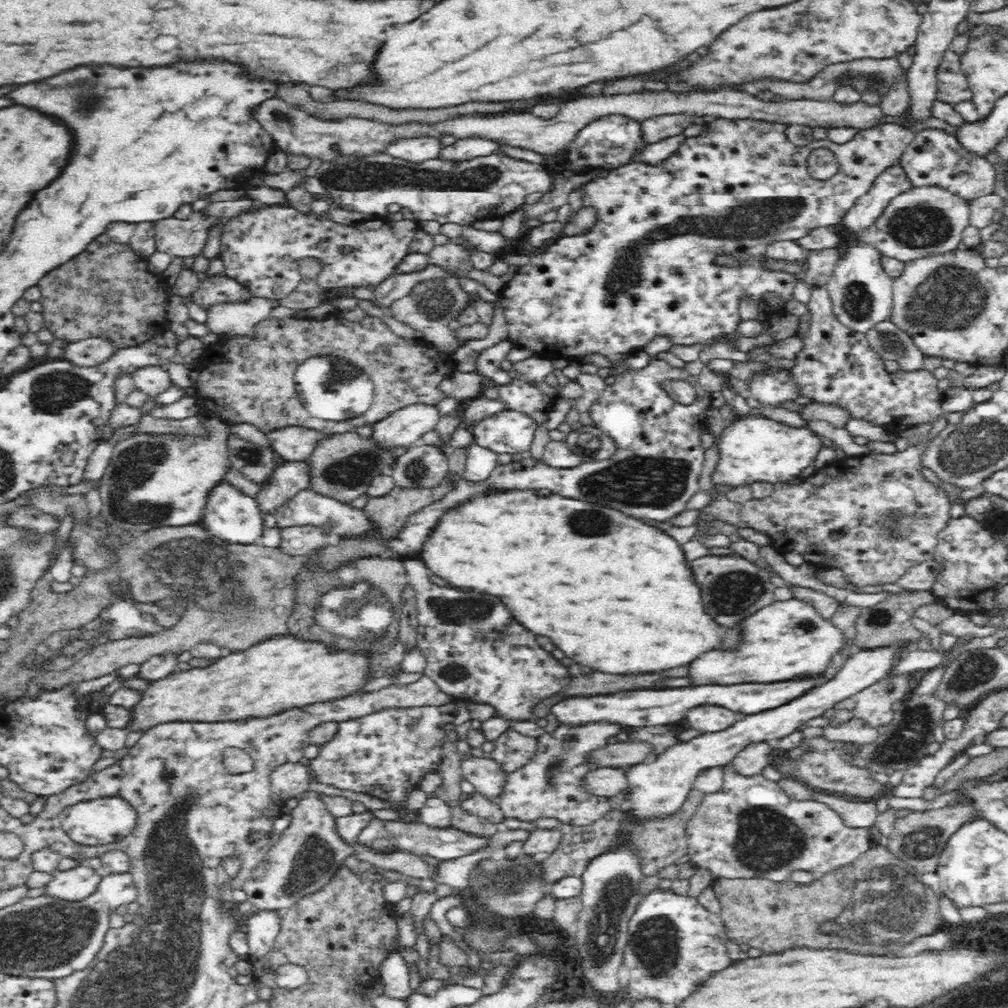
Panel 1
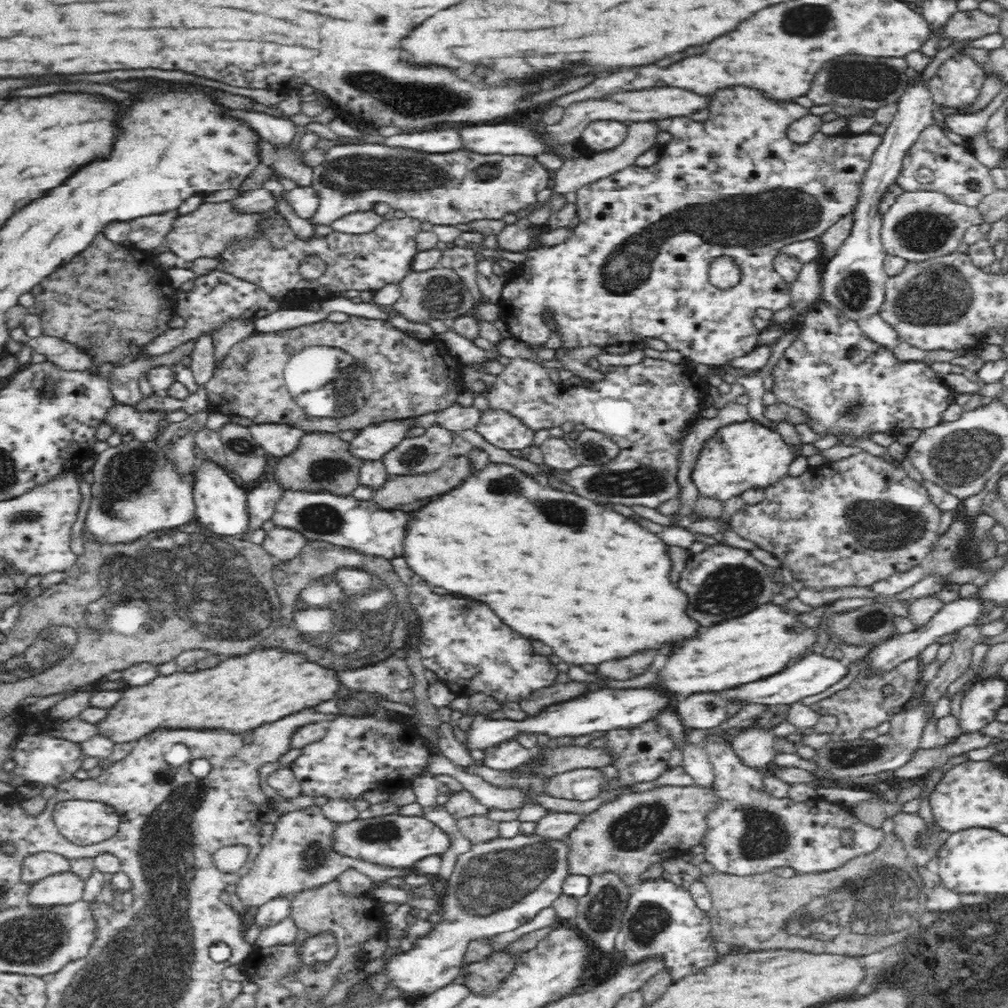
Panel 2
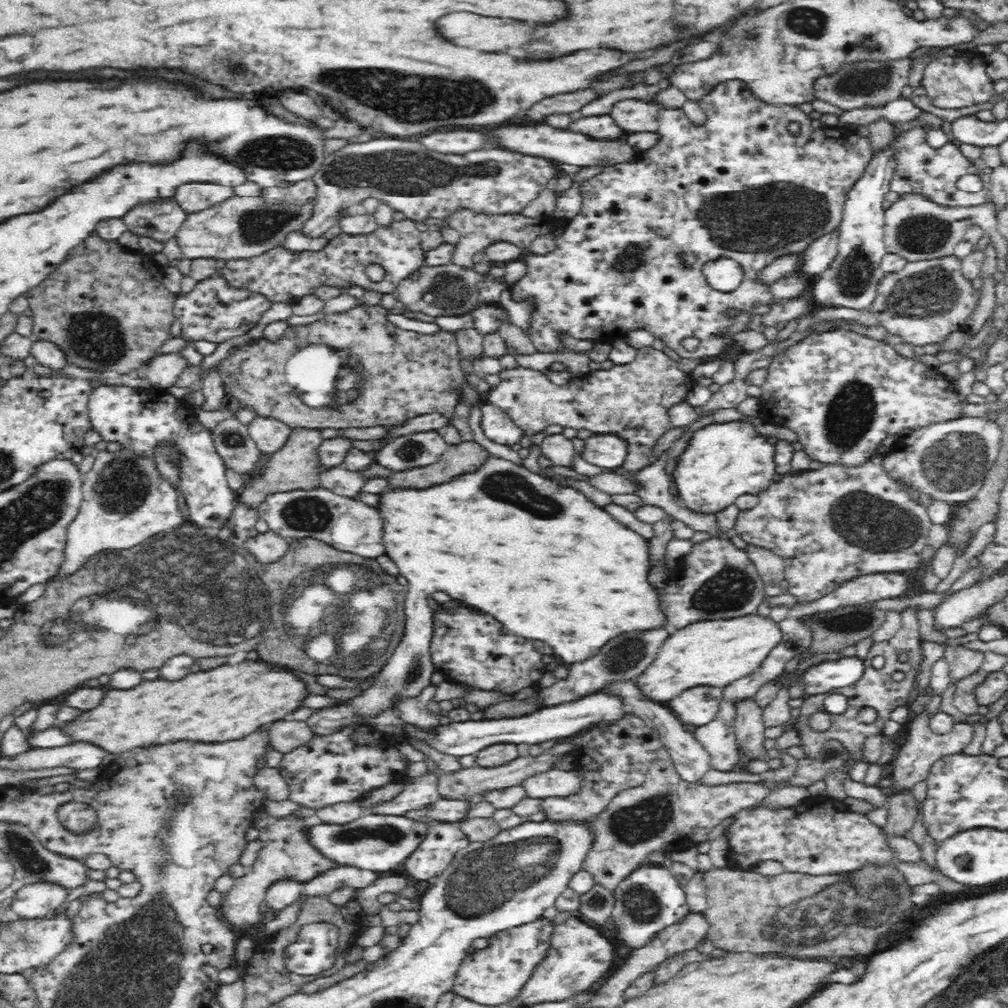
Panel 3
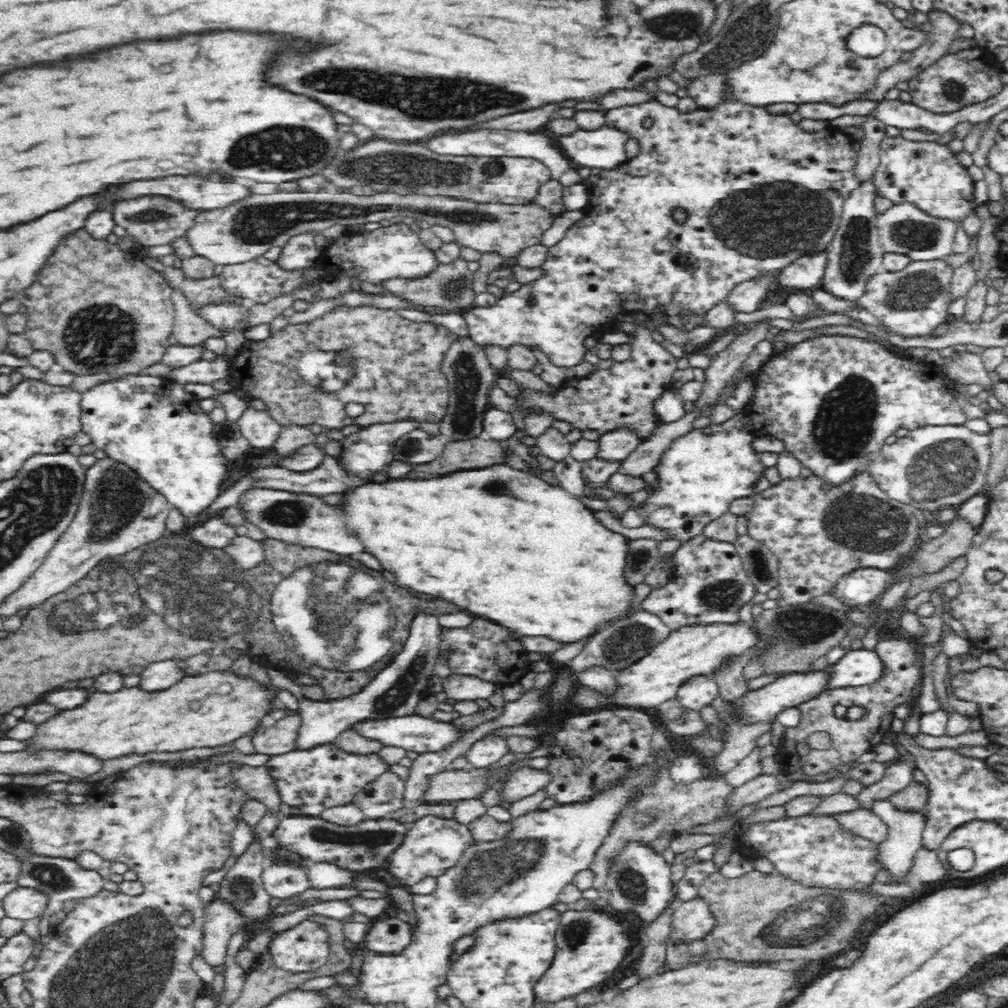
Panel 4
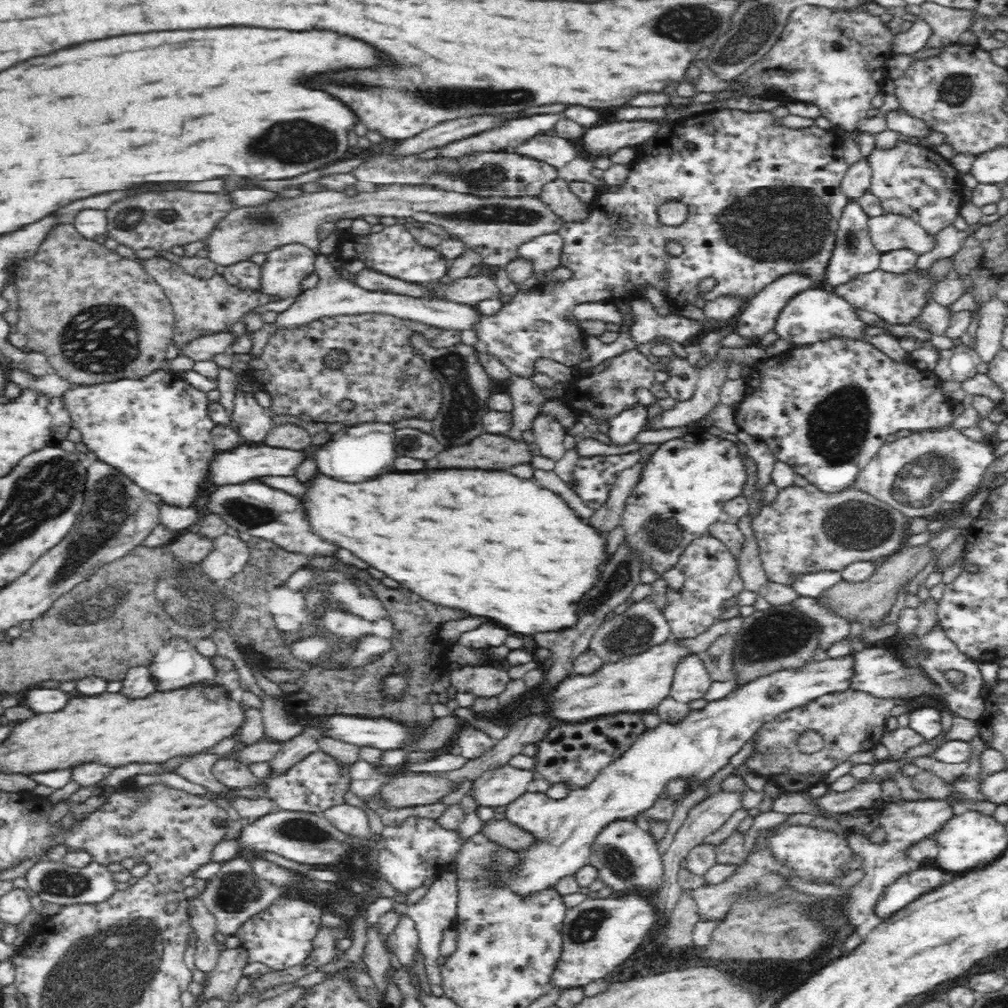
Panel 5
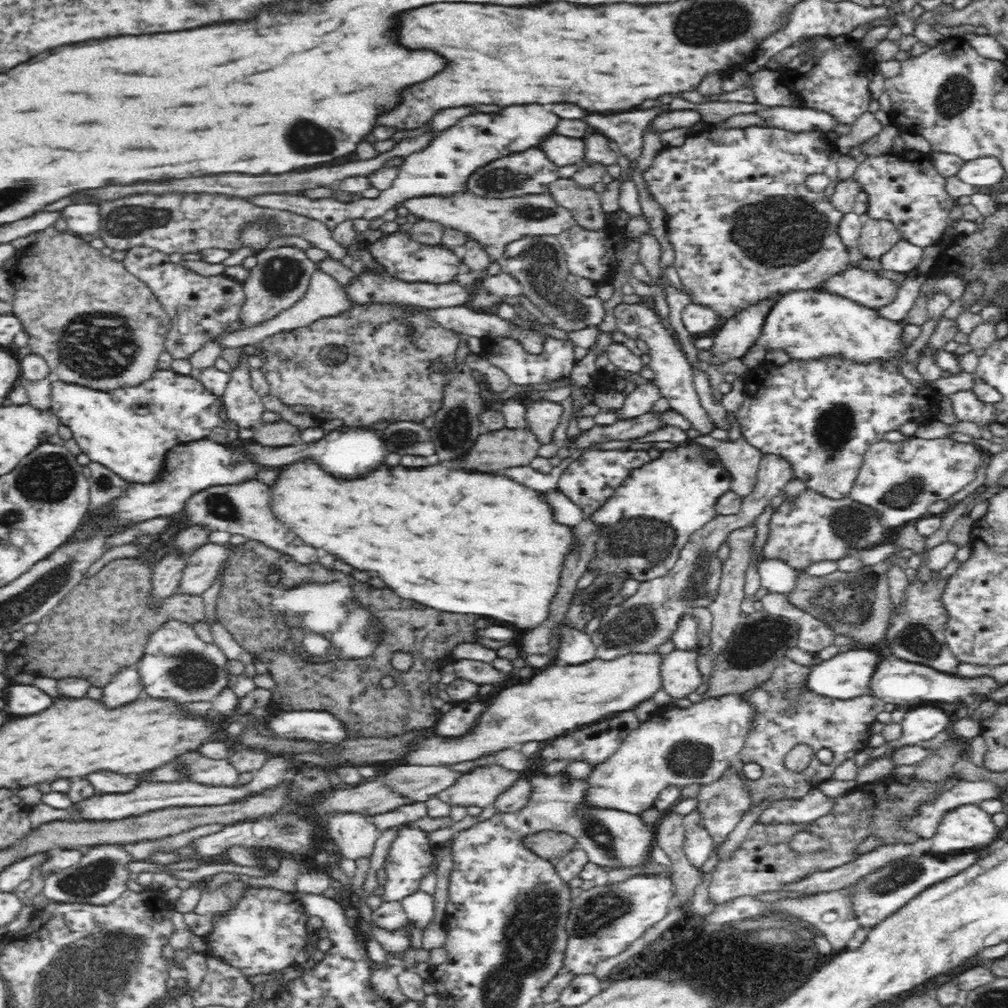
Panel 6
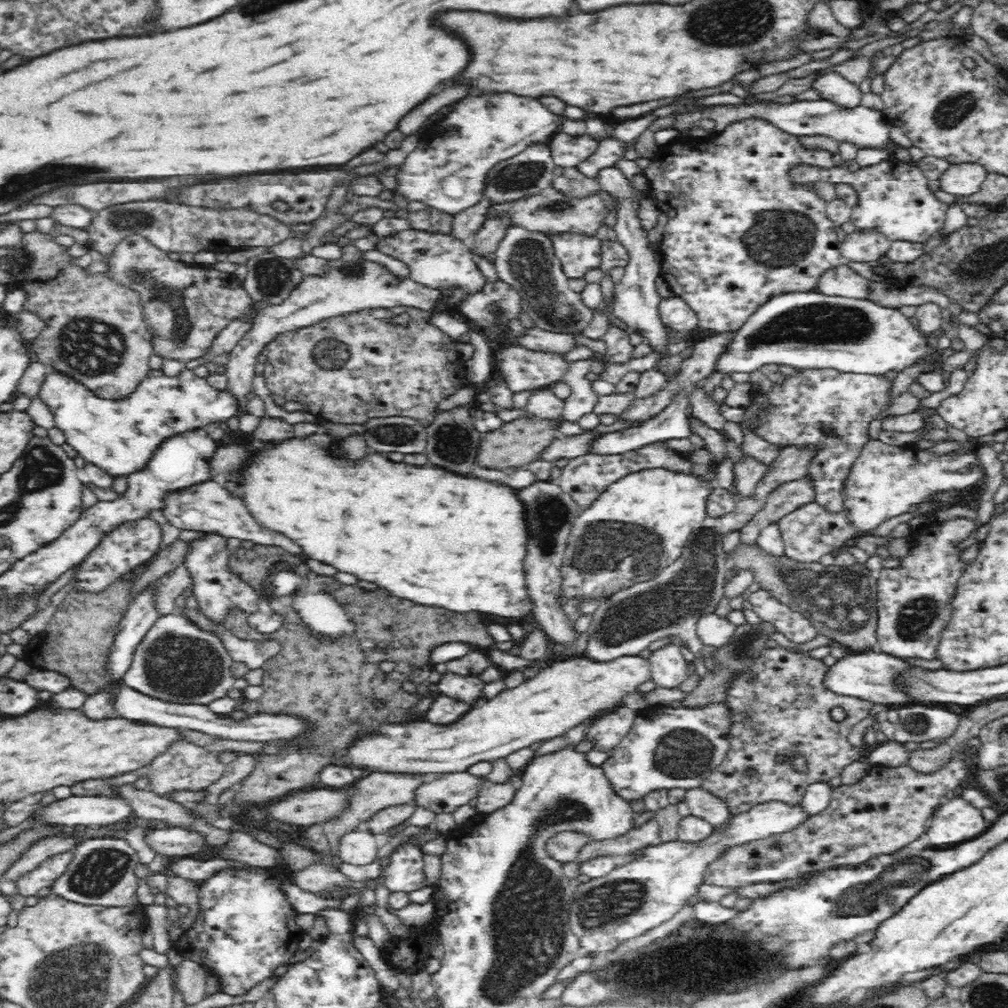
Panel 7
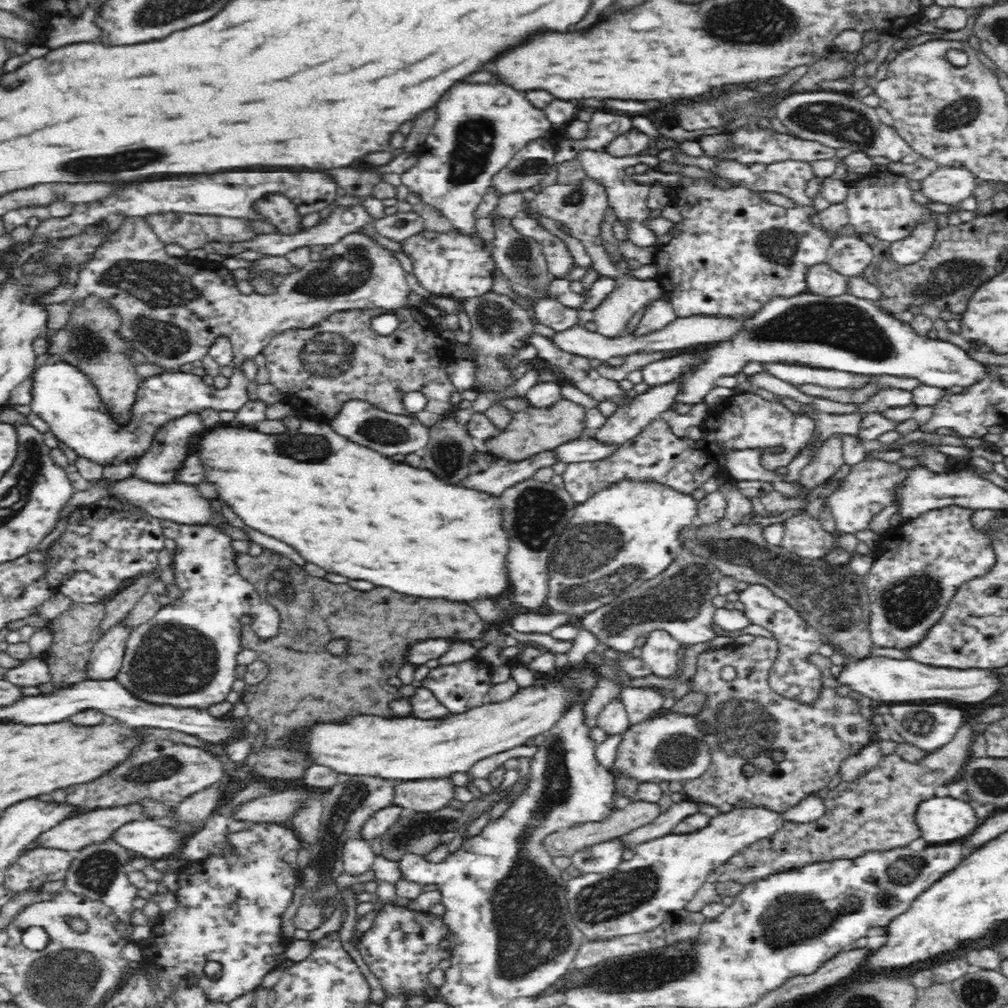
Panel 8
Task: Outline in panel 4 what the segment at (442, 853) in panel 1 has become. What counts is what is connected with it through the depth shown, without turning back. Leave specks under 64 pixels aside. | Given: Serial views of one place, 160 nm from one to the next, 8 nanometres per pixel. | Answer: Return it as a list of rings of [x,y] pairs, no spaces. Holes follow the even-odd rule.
[[[291,815],[281,817],[272,833],[278,847],[290,849],[294,853],[314,862],[329,862],[348,870],[374,870],[387,867],[394,850],[405,844],[409,825],[396,819],[364,819],[354,826],[340,826],[319,816]]]

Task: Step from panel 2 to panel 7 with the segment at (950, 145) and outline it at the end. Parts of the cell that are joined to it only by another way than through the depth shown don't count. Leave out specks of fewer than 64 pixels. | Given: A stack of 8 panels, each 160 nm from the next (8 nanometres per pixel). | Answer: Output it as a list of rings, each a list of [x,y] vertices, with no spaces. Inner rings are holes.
[[[896,159],[882,161],[878,164],[848,170],[848,167],[817,170],[811,166],[796,166],[792,177],[798,183],[806,181],[826,181],[834,185],[848,183],[858,193],[858,206],[852,208],[849,218],[857,229],[878,228],[891,241],[906,241],[924,244],[930,236],[934,236],[946,220],[948,203],[936,198],[934,190],[930,190],[930,179],[924,175],[916,161]]]

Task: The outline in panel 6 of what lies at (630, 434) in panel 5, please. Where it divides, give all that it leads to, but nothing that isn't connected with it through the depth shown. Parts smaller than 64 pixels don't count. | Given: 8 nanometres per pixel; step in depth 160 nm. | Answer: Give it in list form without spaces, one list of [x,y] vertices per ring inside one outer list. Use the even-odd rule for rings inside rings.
[[[648,381],[638,385],[623,400],[622,408],[614,409],[618,421],[630,421],[652,410],[654,402],[660,398],[659,388]]]

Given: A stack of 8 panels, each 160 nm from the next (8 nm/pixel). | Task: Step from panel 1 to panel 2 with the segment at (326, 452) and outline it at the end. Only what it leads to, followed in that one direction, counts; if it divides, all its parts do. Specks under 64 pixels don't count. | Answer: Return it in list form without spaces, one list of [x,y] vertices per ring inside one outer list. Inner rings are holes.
[[[306,433],[294,454],[278,458],[272,468],[271,478],[284,483],[286,490],[302,489],[306,492],[322,492],[336,496],[351,496],[360,486],[360,472],[366,459],[350,451],[350,441],[342,440],[335,433]]]

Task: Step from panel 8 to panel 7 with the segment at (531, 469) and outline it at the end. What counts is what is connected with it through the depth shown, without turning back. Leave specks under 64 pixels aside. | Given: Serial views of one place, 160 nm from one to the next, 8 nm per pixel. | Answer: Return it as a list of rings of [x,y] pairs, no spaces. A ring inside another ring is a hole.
[[[586,430],[576,436],[560,436],[554,439],[540,454],[539,458],[546,461],[554,461],[560,458],[573,459],[577,456],[590,453],[592,444],[602,438],[600,432],[596,430]]]

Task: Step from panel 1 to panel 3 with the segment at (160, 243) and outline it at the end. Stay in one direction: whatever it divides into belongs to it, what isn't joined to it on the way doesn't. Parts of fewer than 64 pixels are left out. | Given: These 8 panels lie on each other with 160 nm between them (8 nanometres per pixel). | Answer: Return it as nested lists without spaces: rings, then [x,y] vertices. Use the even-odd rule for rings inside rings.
[[[238,196],[225,198],[196,213],[188,213],[175,232],[181,258],[215,259],[222,263],[230,259],[253,257],[268,252],[283,243],[287,232],[303,228],[310,218],[313,200],[303,204],[266,204],[261,197]]]

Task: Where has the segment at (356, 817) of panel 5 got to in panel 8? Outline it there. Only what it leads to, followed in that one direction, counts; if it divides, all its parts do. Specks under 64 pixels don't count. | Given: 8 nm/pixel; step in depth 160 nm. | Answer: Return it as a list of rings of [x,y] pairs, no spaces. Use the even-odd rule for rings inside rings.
[[[361,836],[348,838],[343,845],[342,860],[344,870],[351,876],[361,875],[370,870],[370,865],[376,860],[376,854],[370,846],[371,842]]]

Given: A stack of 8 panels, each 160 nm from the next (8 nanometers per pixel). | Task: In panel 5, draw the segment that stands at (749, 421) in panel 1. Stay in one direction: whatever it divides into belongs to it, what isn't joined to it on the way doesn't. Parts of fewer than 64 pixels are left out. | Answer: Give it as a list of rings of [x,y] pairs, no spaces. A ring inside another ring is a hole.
[[[694,430],[682,437],[662,443],[650,456],[650,462],[642,470],[642,478],[634,488],[620,520],[624,527],[624,540],[630,547],[638,549],[644,561],[644,568],[650,568],[656,574],[663,574],[678,566],[679,556],[695,538],[708,534],[708,527],[725,517],[726,502],[742,495],[748,482],[748,467],[744,465],[743,454],[735,442],[728,438],[714,436],[706,430]]]

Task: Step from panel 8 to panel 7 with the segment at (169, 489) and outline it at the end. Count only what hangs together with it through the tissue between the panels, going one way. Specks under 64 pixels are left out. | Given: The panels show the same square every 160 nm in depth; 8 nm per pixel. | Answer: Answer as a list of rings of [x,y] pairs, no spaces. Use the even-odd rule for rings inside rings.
[[[206,482],[206,484],[198,484],[198,486],[190,486],[174,495],[166,496],[166,506],[162,508],[162,514],[176,528],[181,530],[196,530],[202,533],[212,533],[228,538],[238,538],[238,540],[251,540],[255,544],[264,546],[280,546],[284,550],[288,550],[294,556],[300,558],[308,558],[308,554],[304,552],[302,546],[298,546],[294,540],[290,540],[288,536],[284,536],[282,532],[272,532],[268,528],[264,528],[248,510],[244,498],[240,494],[230,492],[228,488],[220,486],[218,482]]]

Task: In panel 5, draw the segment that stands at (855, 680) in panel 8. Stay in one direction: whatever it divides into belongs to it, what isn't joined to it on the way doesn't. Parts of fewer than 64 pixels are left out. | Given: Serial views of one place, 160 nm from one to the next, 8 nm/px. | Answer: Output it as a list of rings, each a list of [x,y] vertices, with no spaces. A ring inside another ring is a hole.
[[[851,655],[822,661],[812,660],[802,668],[779,670],[756,678],[752,682],[740,684],[724,698],[708,701],[704,708],[692,710],[688,718],[682,720],[680,724],[662,722],[654,728],[648,728],[644,734],[638,736],[638,740],[626,750],[616,763],[604,768],[587,788],[570,791],[568,796],[561,800],[553,800],[546,797],[546,794],[529,791],[512,805],[506,806],[504,814],[510,822],[532,834],[534,843],[515,851],[515,858],[519,862],[515,869],[510,869],[510,867],[496,869],[491,872],[489,880],[495,884],[501,884],[503,888],[507,888],[511,894],[519,896],[520,899],[530,899],[530,896],[538,895],[538,892],[553,890],[560,880],[566,879],[566,876],[574,876],[580,868],[590,865],[594,843],[610,824],[632,819],[639,812],[654,806],[654,802],[658,800],[658,796],[666,789],[670,780],[684,778],[694,784],[697,781],[710,779],[730,764],[732,756],[752,735],[756,735],[764,724],[776,720],[785,712],[808,704],[826,693],[848,689],[852,663]]]

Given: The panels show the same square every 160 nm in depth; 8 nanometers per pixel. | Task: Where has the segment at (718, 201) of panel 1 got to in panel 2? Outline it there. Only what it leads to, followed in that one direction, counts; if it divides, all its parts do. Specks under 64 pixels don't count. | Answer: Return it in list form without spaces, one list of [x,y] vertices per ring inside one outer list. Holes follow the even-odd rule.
[[[744,86],[722,88],[722,91],[714,92],[712,104],[706,109],[709,116],[703,122],[696,122],[688,116],[653,121],[656,125],[662,125],[662,130],[672,133],[672,140],[665,145],[654,166],[646,168],[636,164],[630,165],[614,174],[585,184],[576,191],[575,208],[578,212],[576,215],[579,223],[574,228],[574,234],[568,236],[562,244],[544,245],[542,248],[533,250],[527,249],[524,262],[506,275],[506,284],[497,305],[499,306],[499,318],[508,327],[510,337],[526,342],[527,346],[544,346],[554,334],[558,334],[560,346],[564,351],[574,351],[590,346],[604,350],[606,347],[619,346],[625,342],[633,344],[646,339],[657,339],[666,342],[672,351],[680,352],[685,359],[692,359],[706,365],[726,364],[734,358],[747,356],[755,350],[759,330],[754,326],[752,319],[756,317],[756,310],[759,308],[773,312],[784,310],[793,302],[792,285],[776,272],[773,267],[773,256],[776,256],[783,246],[791,242],[819,238],[825,230],[854,209],[854,206],[858,204],[858,196],[862,194],[864,176],[872,164],[874,153],[882,144],[882,137],[871,133],[823,135],[818,131],[807,143],[794,143],[788,139],[786,131],[790,128],[790,124],[794,124],[795,120],[807,112],[807,109],[795,102],[767,99],[762,92]],[[720,256],[731,258],[740,269],[740,281],[728,290],[717,288],[709,281],[710,264]],[[546,312],[552,314],[554,328],[544,320]]]

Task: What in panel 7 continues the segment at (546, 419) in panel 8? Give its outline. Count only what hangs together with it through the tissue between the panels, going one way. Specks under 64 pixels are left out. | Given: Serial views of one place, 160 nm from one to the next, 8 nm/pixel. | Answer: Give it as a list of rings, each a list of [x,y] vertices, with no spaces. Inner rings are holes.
[[[528,417],[505,423],[501,428],[488,432],[482,438],[480,448],[478,448],[478,456],[476,456],[476,464],[480,468],[490,468],[490,470],[526,467],[526,464],[530,464],[539,458],[538,454],[541,454],[554,439],[560,437],[557,428],[561,421],[562,418],[558,421],[542,421]]]

